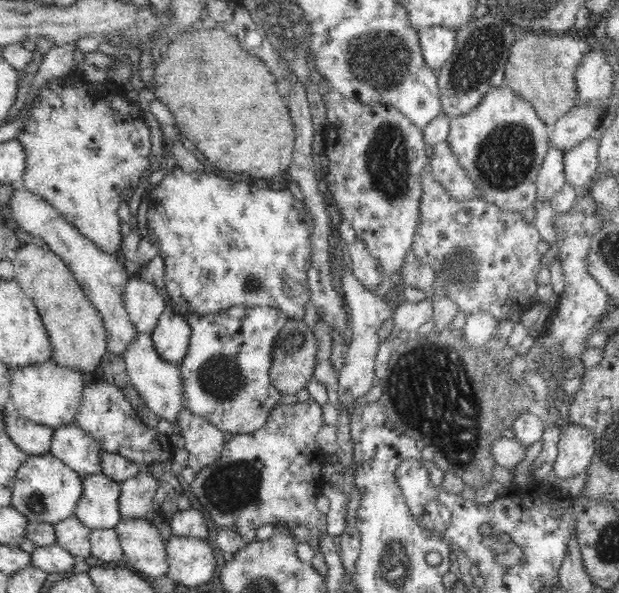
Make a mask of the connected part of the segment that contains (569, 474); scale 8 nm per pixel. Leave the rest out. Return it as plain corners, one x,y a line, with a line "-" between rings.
570,424
564,427
557,444
558,454
553,462
556,478
576,478
590,466
595,453
594,435
590,429

